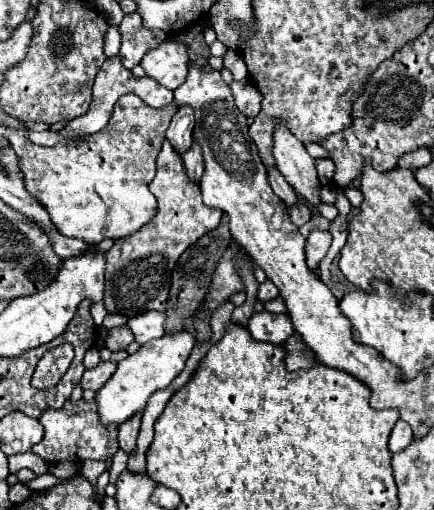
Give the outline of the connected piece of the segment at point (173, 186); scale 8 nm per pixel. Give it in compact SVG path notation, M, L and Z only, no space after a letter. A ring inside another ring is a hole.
M167 139L163 141L161 153L157 157L157 175L149 183L149 191L157 197L157 203L159 203L157 215L133 235L117 239L113 247L105 253L107 269L105 269L103 303L109 313L135 317L149 309L165 311L169 285L171 285L171 273L177 259L199 237L215 229L223 215L223 211L211 209L203 203L199 183L191 183L185 177L181 155L173 149L173 145L169 145Z

